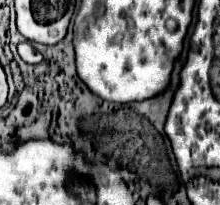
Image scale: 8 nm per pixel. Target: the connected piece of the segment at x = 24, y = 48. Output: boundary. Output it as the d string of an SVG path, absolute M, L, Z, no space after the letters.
M21 42L17 46L19 56L25 60L27 64L39 64L43 60L43 56L33 48L30 42Z

